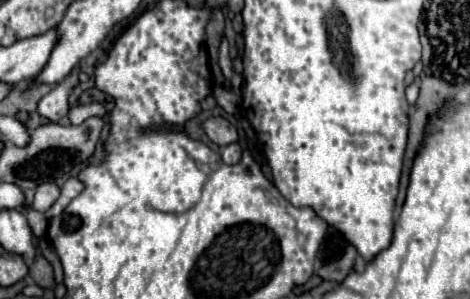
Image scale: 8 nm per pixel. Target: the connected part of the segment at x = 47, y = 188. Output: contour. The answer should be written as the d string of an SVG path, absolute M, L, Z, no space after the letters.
M40 185L36 189L36 197L34 197L32 207L36 211L48 211L58 197L60 197L60 189L56 185Z

